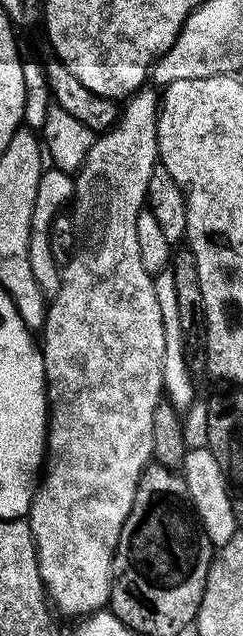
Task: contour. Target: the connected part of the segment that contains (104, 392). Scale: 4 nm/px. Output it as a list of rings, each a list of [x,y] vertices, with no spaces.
[[[146,87],[141,91],[133,94],[125,102],[124,108],[119,112],[118,122],[107,129],[105,133],[99,133],[94,138],[94,142],[91,145],[91,150],[88,151],[87,157],[83,163],[77,169],[76,176],[74,177],[74,196],[72,198],[72,210],[74,209],[74,233],[78,236],[78,242],[74,245],[74,254],[70,257],[70,262],[61,266],[62,282],[60,283],[60,291],[49,302],[46,310],[46,324],[42,326],[40,330],[40,348],[42,351],[42,358],[44,359],[44,371],[46,372],[46,404],[48,406],[48,420],[46,422],[46,451],[47,454],[44,458],[44,472],[41,474],[40,480],[37,482],[34,490],[34,498],[30,500],[30,511],[28,514],[28,524],[32,535],[34,536],[34,545],[38,549],[38,566],[40,567],[40,575],[42,576],[42,582],[46,584],[47,598],[52,602],[53,608],[57,610],[59,614],[67,613],[68,616],[74,617],[70,619],[81,619],[91,613],[97,613],[105,610],[110,603],[110,588],[112,587],[112,563],[114,562],[114,552],[118,546],[118,540],[120,539],[120,531],[124,527],[124,519],[128,519],[128,511],[132,511],[132,499],[136,499],[136,487],[140,483],[142,478],[142,472],[146,469],[147,465],[151,464],[154,452],[152,451],[152,411],[156,411],[158,402],[163,398],[164,390],[162,388],[162,364],[164,363],[164,315],[160,315],[160,303],[156,299],[156,287],[154,286],[154,277],[147,273],[144,263],[140,263],[140,243],[136,240],[136,219],[144,212],[144,206],[146,205],[146,192],[148,191],[148,179],[152,179],[152,171],[159,164],[158,160],[158,107],[160,104],[160,97],[153,88]]]

